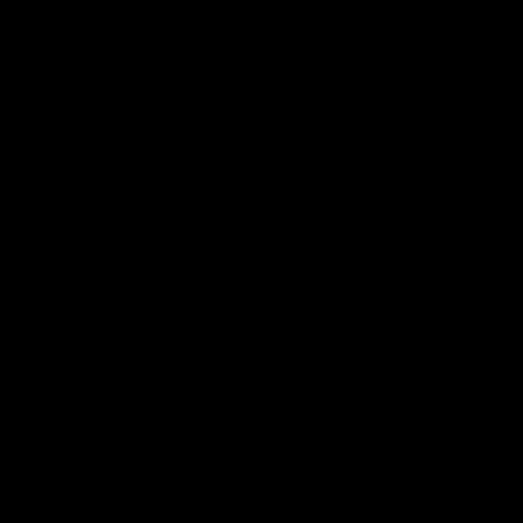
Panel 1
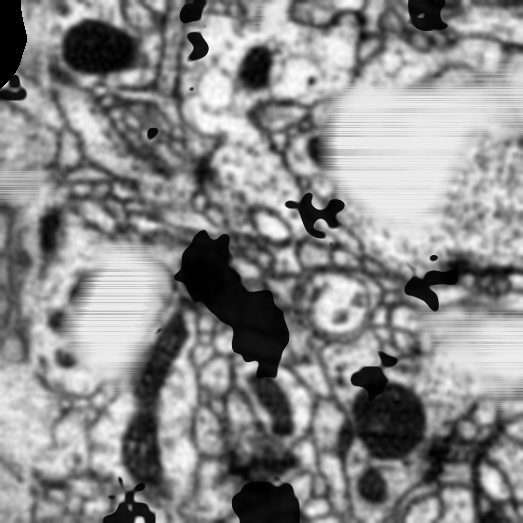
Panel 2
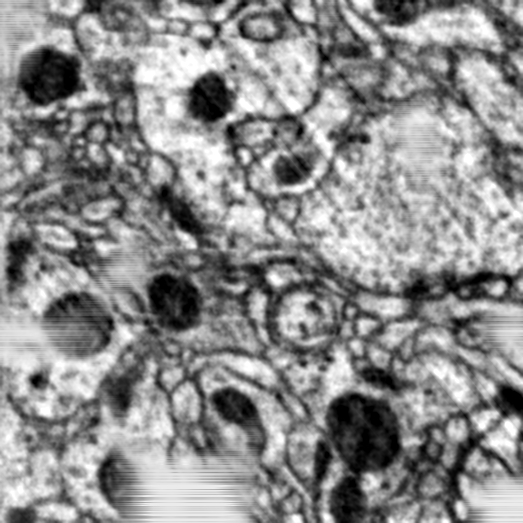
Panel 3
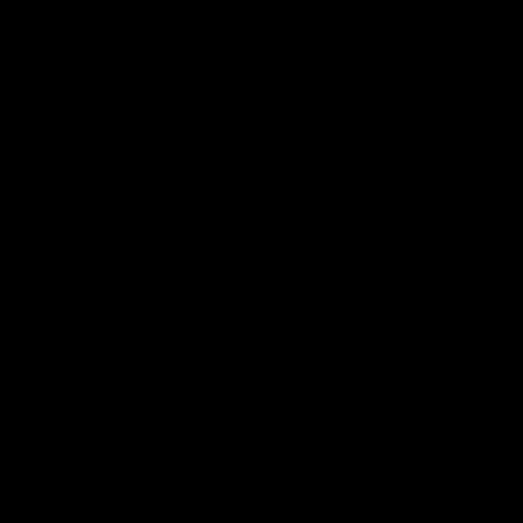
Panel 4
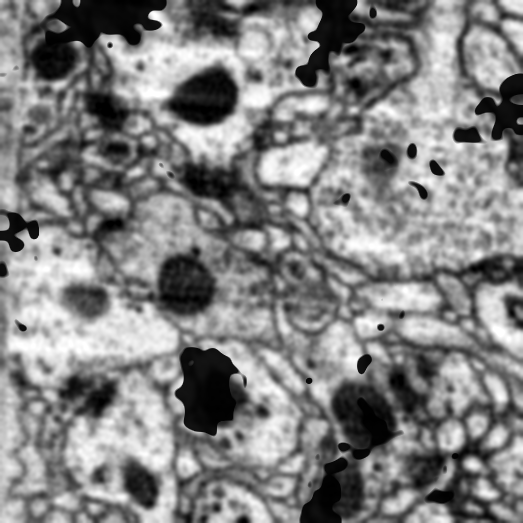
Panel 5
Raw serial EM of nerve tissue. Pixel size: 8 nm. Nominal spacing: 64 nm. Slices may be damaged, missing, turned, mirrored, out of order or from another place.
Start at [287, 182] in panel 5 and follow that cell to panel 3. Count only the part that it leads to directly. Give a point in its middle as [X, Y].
[294, 172]

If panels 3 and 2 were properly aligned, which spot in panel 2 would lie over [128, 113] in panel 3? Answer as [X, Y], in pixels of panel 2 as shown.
[168, 91]

